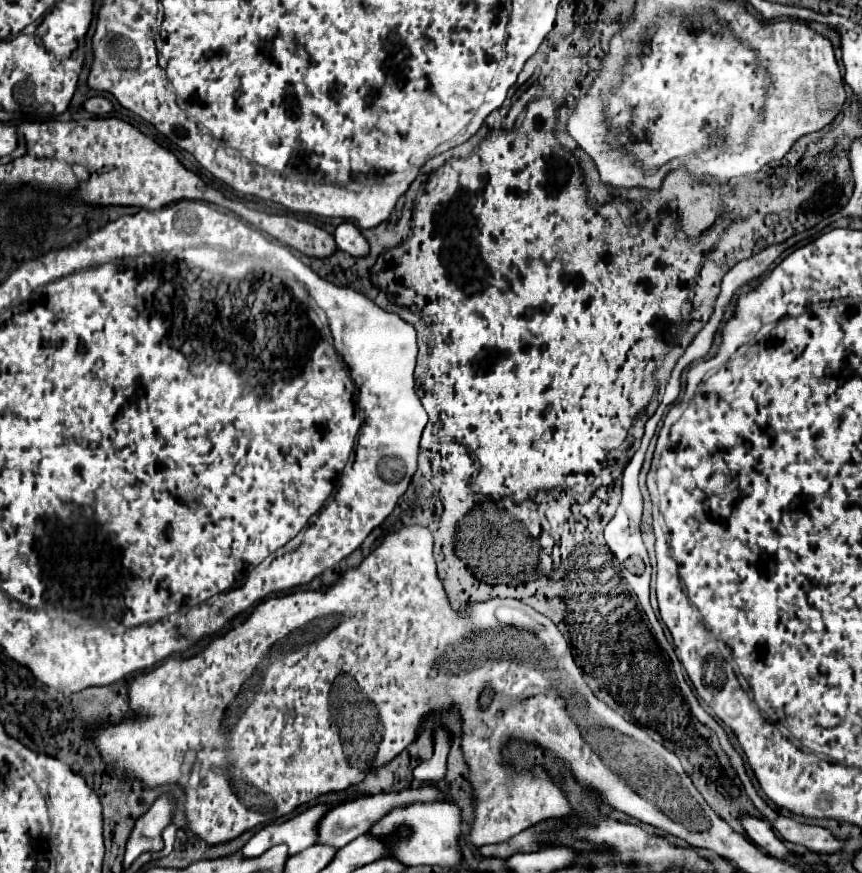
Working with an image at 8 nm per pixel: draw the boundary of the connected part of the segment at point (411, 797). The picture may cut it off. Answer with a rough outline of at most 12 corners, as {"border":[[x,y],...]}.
{"border":[[437,785],[367,795],[333,807],[319,843],[345,847],[387,813],[447,801]]}

